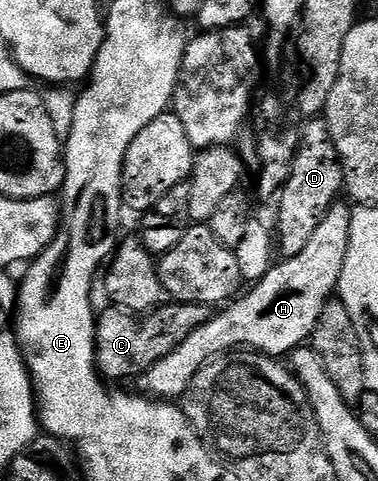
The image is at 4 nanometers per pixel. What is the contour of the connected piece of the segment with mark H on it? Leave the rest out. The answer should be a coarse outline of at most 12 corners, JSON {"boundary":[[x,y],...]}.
{"boundary":[[354,209],[320,219],[233,304],[142,370],[137,392],[181,398],[239,347],[279,359],[335,296]]}

